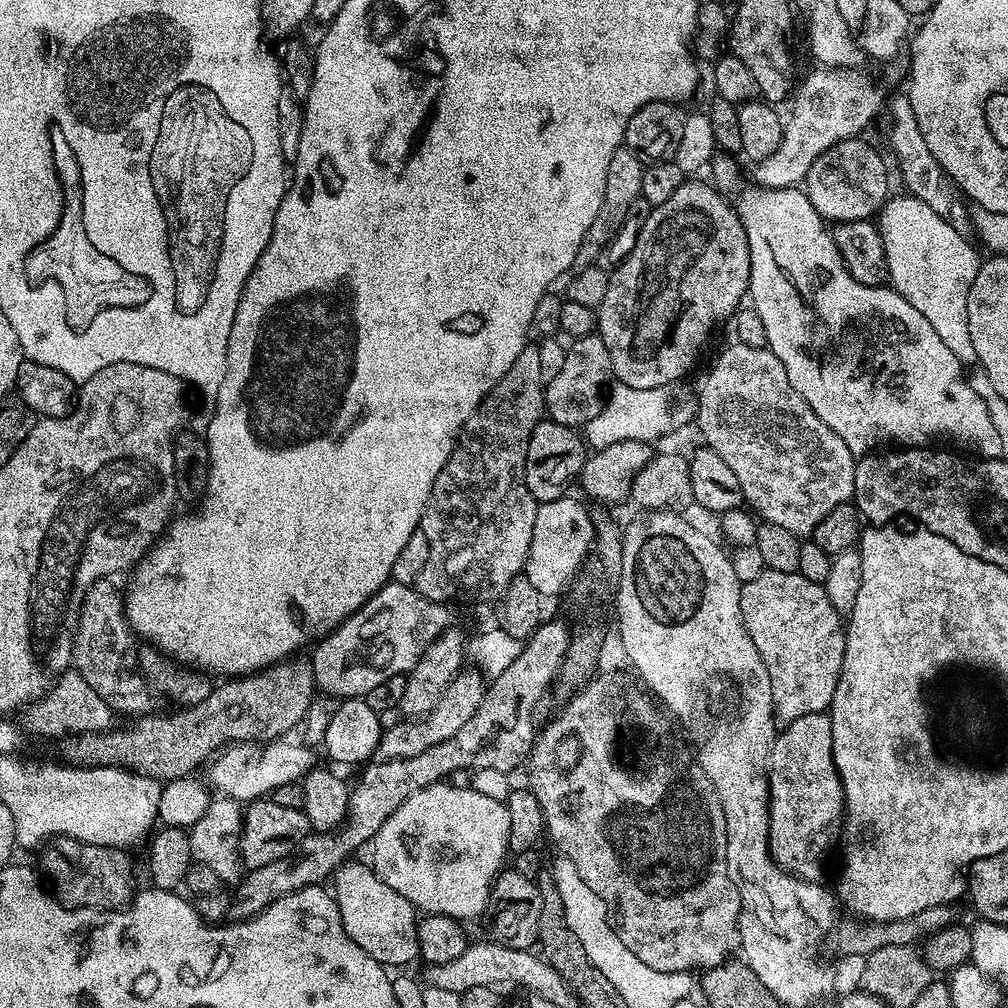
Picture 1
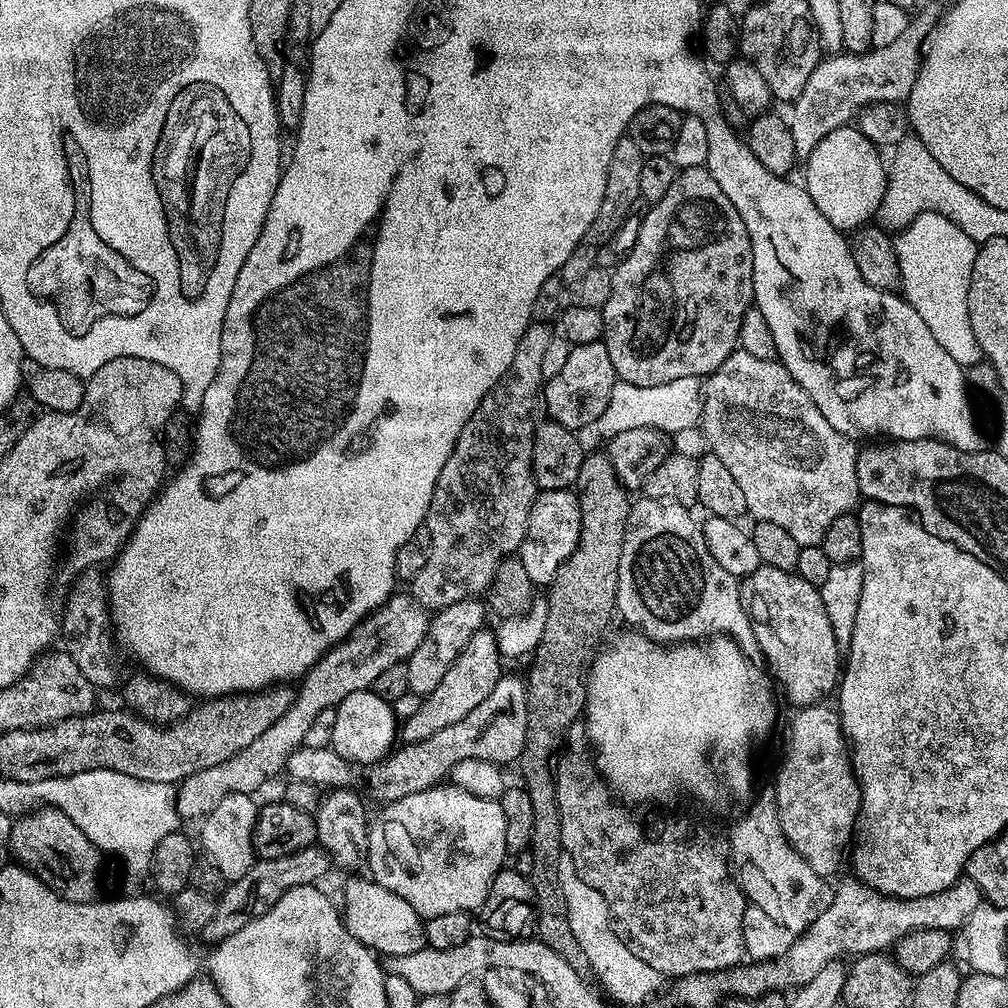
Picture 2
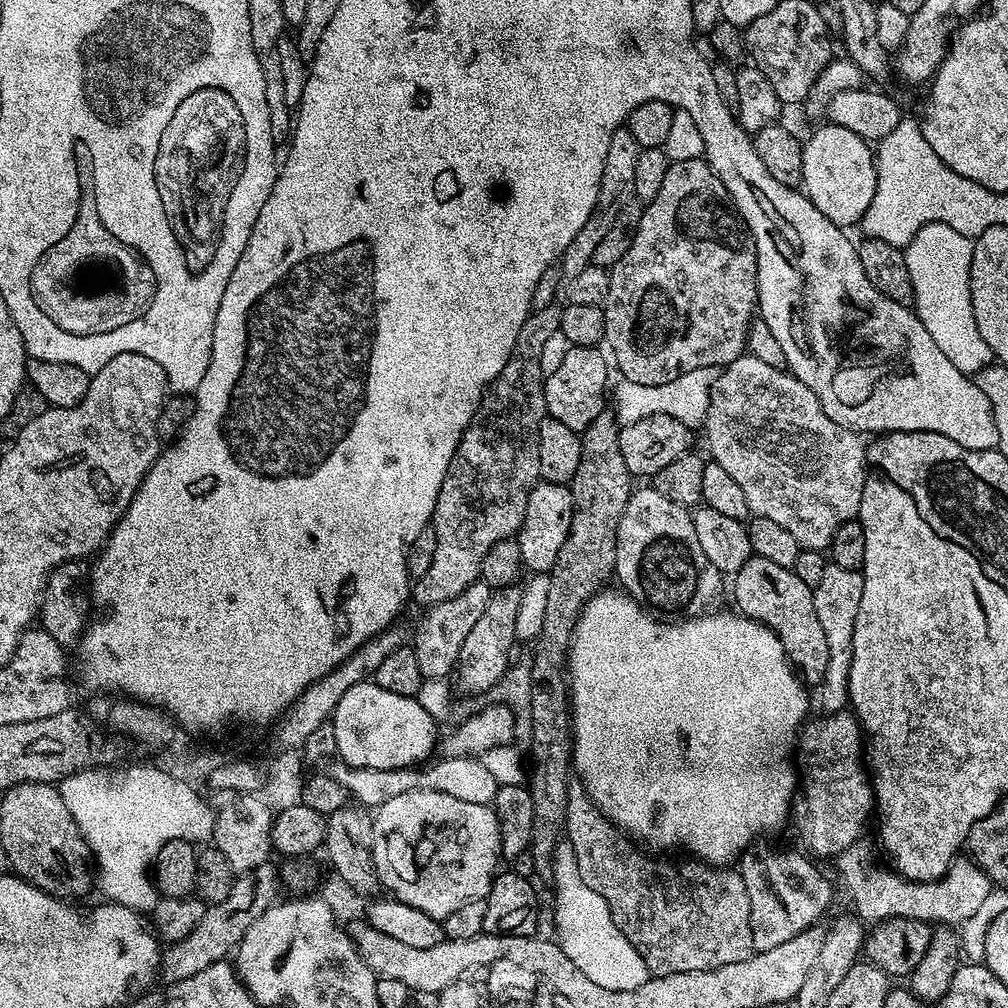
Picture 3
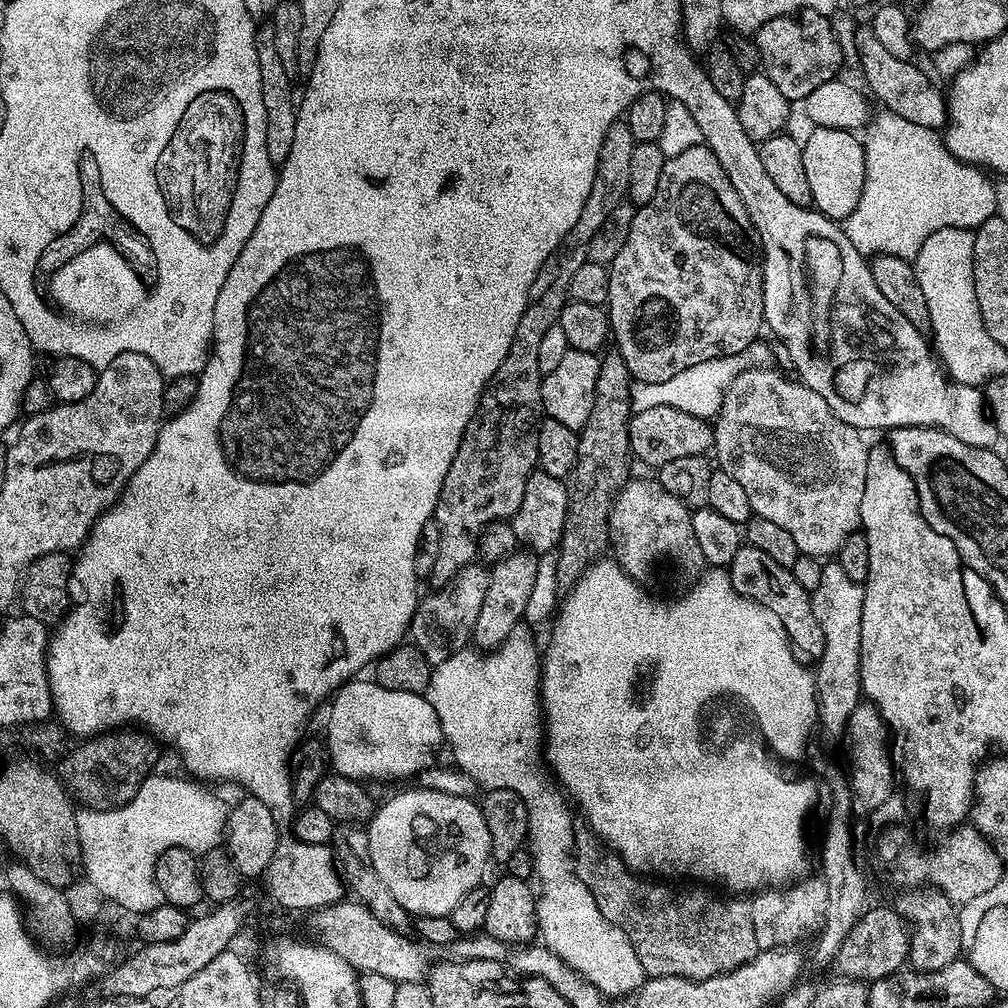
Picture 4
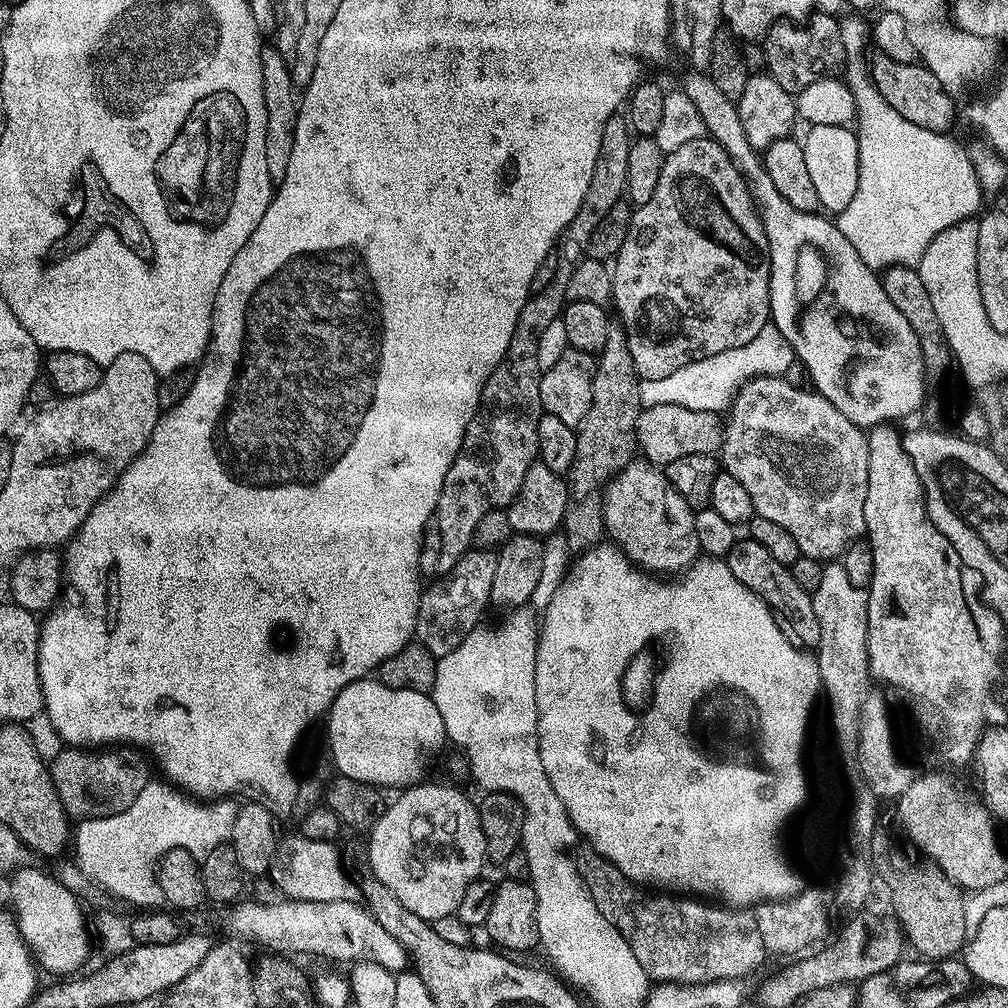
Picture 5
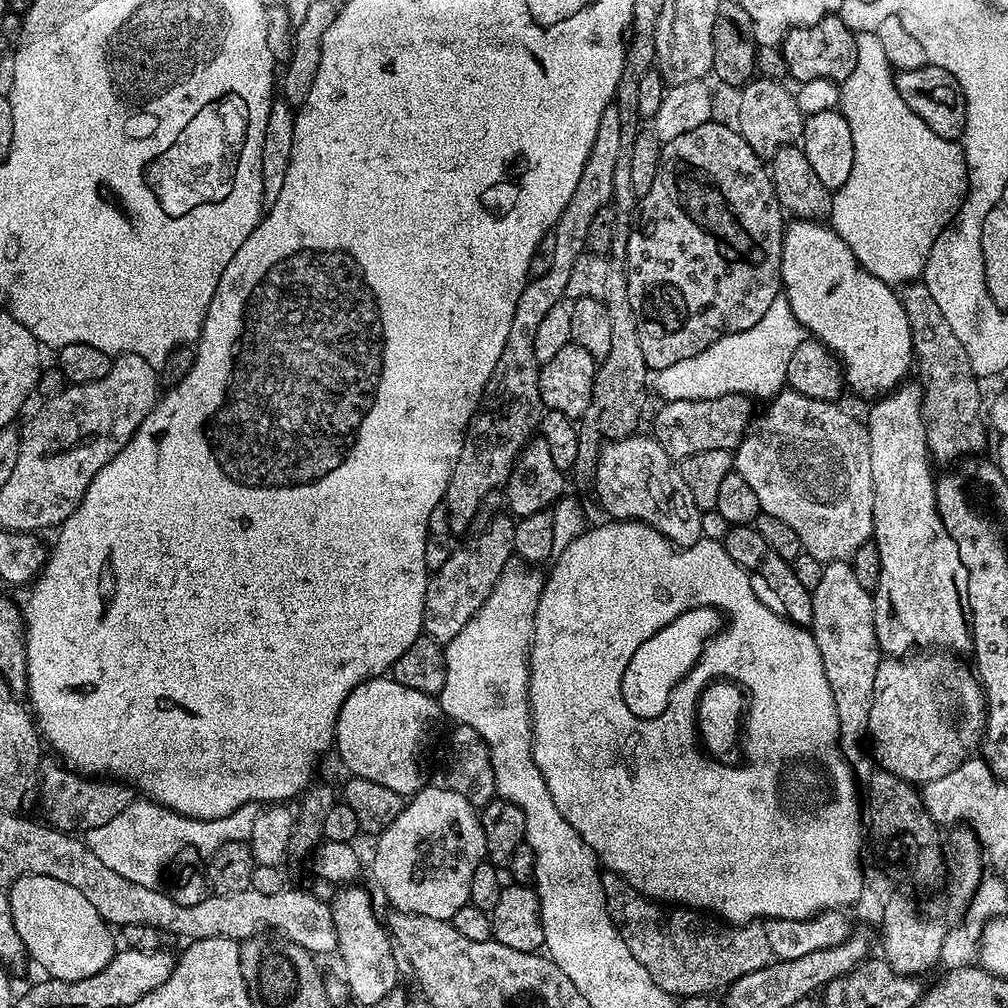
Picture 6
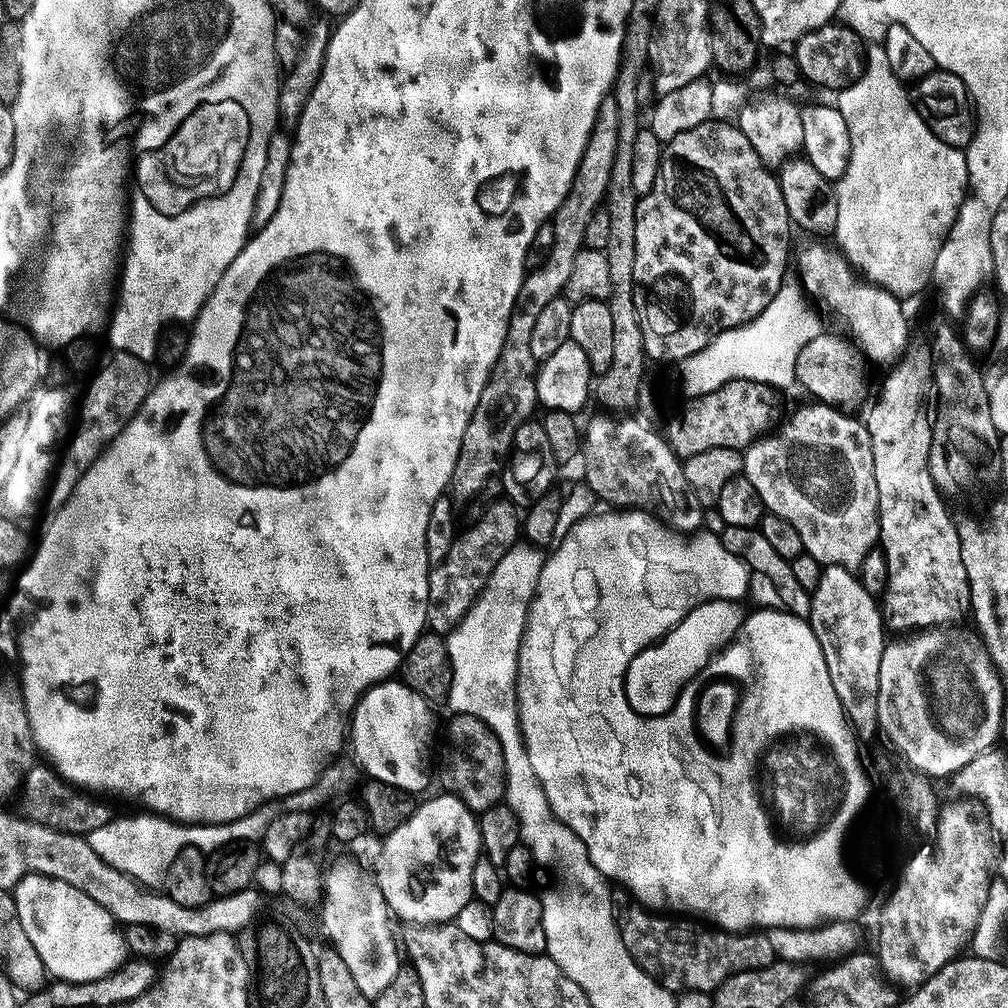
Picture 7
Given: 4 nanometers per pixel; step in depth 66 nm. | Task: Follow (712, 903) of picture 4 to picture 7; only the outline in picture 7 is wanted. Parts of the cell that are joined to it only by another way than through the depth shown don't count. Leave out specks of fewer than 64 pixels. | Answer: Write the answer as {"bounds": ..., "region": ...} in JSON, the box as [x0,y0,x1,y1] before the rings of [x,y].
{"bounds":[616,906,777,994],"region":[[[632,906],[636,908],[624,908],[619,909],[616,925],[618,926],[618,930],[620,931],[620,937],[622,938],[622,942],[626,946],[626,950],[630,950],[630,958],[634,958],[634,962],[643,972],[646,973],[650,978],[654,978],[660,983],[663,988],[668,989],[669,992],[676,994],[681,990],[687,990],[689,992],[707,992],[709,994],[716,991],[717,986],[722,982],[726,982],[726,978],[730,978],[734,974],[738,974],[739,972],[745,972],[746,970],[762,970],[763,968],[769,968],[771,964],[776,963],[777,956],[774,954],[774,949],[772,949],[770,938],[767,934],[760,930],[749,930],[747,932],[726,932],[721,930],[716,926],[705,926],[700,922],[693,922],[688,918],[668,918],[672,920],[655,920],[653,913],[651,911],[645,910],[640,906]]]}

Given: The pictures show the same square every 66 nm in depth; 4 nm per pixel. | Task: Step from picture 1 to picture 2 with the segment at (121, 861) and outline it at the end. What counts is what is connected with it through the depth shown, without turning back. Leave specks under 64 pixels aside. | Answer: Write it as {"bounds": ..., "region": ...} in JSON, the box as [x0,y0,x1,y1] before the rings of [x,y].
{"bounds":[10,806,101,904],"region":[[[44,806],[31,814],[21,815],[12,826],[10,852],[19,867],[33,872],[47,888],[54,890],[64,900],[91,904],[101,895],[100,849],[57,808]]]}

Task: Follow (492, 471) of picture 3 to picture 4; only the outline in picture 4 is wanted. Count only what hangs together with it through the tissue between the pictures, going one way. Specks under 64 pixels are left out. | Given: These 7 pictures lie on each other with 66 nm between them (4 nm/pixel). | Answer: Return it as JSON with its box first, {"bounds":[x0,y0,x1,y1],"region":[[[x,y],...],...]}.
{"bounds":[430,282,569,586],"region":[[[557,282],[554,286],[550,286],[550,290],[546,290],[546,294],[542,294],[542,298],[531,301],[528,309],[522,314],[522,318],[518,318],[518,330],[514,330],[514,342],[510,342],[510,350],[506,354],[506,358],[502,362],[502,366],[498,366],[498,370],[494,370],[494,374],[490,378],[490,382],[484,387],[484,392],[480,395],[480,404],[476,408],[476,413],[470,418],[470,422],[464,431],[462,442],[458,446],[458,454],[454,454],[454,462],[450,462],[450,470],[446,470],[446,478],[442,482],[442,490],[440,497],[436,503],[436,515],[434,519],[438,522],[438,530],[440,531],[440,545],[438,546],[438,562],[434,562],[434,570],[430,577],[433,585],[439,586],[449,584],[449,582],[458,574],[458,570],[462,570],[468,564],[473,563],[478,556],[478,545],[480,535],[489,528],[495,520],[511,521],[512,516],[518,510],[518,506],[522,506],[522,494],[526,491],[526,482],[531,478],[533,472],[537,471],[540,459],[538,458],[538,430],[540,422],[544,416],[544,407],[542,406],[542,374],[538,370],[538,350],[542,343],[542,338],[546,334],[546,330],[550,330],[550,326],[559,324],[560,315],[565,304],[569,301],[567,283]]]}

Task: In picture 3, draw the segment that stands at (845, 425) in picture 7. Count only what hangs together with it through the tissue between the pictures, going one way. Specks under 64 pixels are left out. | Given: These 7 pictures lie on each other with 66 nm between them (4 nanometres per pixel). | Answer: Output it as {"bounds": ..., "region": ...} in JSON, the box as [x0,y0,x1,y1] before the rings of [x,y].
{"bounds":[702,354,870,550],"region":[[[751,354],[739,356],[733,364],[727,365],[712,386],[712,401],[702,431],[712,451],[711,459],[738,482],[752,516],[778,522],[778,526],[798,538],[801,549],[824,550],[842,522],[850,522],[860,515],[862,490],[870,468],[866,440],[854,429],[838,426],[838,422],[822,410],[814,390],[780,368]]]}

